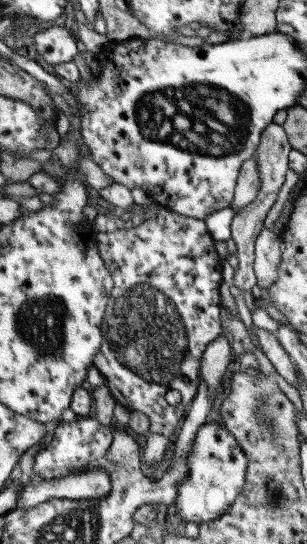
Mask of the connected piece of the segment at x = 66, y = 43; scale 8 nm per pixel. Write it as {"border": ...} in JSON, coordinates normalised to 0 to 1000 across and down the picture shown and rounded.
{"border":[[[192,48],[121,55],[107,63],[104,77],[140,112],[166,119],[235,112],[235,105],[251,97],[244,72],[225,55]]]}

